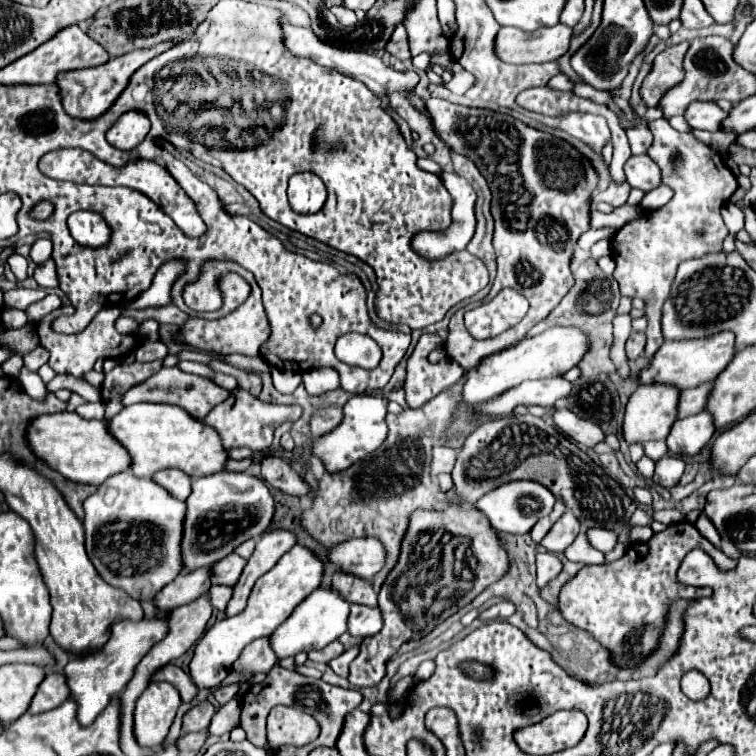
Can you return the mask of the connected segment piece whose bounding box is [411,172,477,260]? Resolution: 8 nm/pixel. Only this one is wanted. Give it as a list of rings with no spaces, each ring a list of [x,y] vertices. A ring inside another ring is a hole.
[[[447,172],[441,174],[441,180],[443,180],[447,192],[449,192],[451,198],[453,198],[453,210],[451,210],[453,222],[451,222],[451,226],[445,228],[445,230],[417,232],[417,234],[413,236],[413,240],[411,240],[411,248],[413,248],[419,256],[423,256],[423,258],[427,258],[427,260],[441,260],[441,258],[445,258],[445,256],[449,256],[449,254],[453,254],[453,252],[465,250],[467,242],[471,240],[471,236],[473,236],[473,232],[475,232],[475,212],[473,212],[473,206],[475,206],[475,198],[477,198],[477,196],[475,196],[471,184],[469,184],[465,178],[461,178],[459,174],[447,174]]]

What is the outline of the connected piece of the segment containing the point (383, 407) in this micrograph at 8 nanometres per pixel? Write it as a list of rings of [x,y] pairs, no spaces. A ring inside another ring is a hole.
[[[369,394],[353,396],[345,404],[345,418],[343,418],[341,426],[337,426],[337,430],[329,432],[325,438],[323,436],[317,438],[315,444],[313,444],[313,454],[325,464],[325,468],[329,472],[349,468],[349,464],[353,464],[353,462],[365,458],[367,454],[371,454],[385,440],[385,434],[387,434],[385,412],[387,412],[387,400],[385,398],[369,396]]]

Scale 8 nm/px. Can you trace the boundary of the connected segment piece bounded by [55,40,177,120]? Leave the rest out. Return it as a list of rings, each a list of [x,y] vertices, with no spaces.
[[[165,40],[165,42],[155,44],[151,48],[139,48],[139,50],[133,50],[129,54],[115,56],[109,62],[95,66],[95,68],[61,72],[61,76],[57,76],[57,80],[55,80],[55,84],[59,86],[61,100],[65,100],[65,112],[71,114],[73,118],[85,118],[85,120],[93,120],[93,118],[101,116],[101,112],[105,112],[109,108],[109,104],[113,104],[113,100],[117,100],[117,96],[125,90],[131,74],[137,68],[141,68],[147,60],[151,60],[151,58],[163,54],[165,50],[173,48],[175,44],[177,44],[177,40]]]

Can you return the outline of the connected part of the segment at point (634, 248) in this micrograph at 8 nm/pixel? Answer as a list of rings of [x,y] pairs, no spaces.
[[[665,118],[653,120],[647,126],[653,134],[653,144],[647,154],[661,168],[661,182],[675,194],[663,208],[649,212],[647,220],[633,220],[619,228],[611,236],[611,248],[617,264],[613,278],[619,282],[621,296],[645,300],[645,318],[649,320],[645,356],[651,358],[663,344],[661,308],[669,296],[679,264],[721,250],[721,242],[729,234],[721,218],[721,206],[739,184],[725,166],[725,160],[719,156],[717,162],[717,152],[707,144],[695,140],[691,134],[673,130]]]

